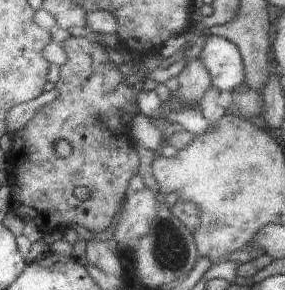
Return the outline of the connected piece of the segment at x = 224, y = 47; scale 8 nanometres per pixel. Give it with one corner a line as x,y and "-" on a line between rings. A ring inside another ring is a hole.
207,35
198,57
211,75
211,86
225,98
245,82
243,58
234,43
221,36

